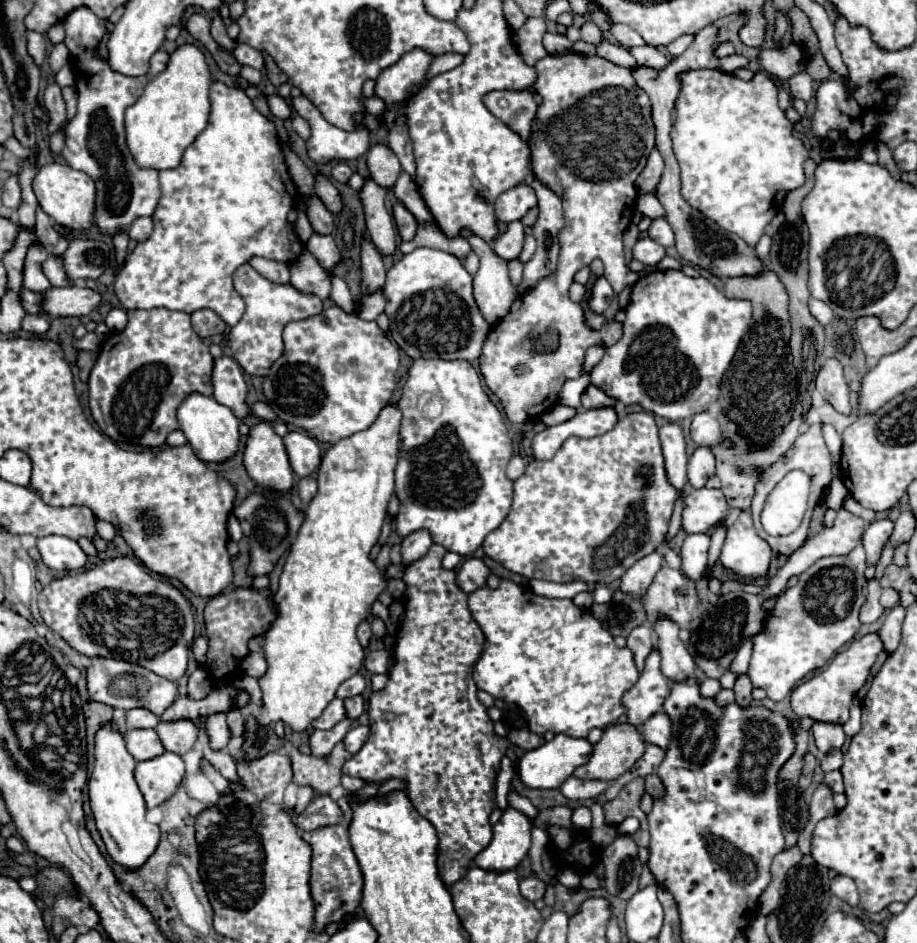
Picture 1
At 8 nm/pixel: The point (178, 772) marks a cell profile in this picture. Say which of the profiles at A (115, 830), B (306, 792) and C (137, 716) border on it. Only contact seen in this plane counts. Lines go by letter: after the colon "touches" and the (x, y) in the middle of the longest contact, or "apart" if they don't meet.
A: touches (138, 786)
B: apart
C: apart

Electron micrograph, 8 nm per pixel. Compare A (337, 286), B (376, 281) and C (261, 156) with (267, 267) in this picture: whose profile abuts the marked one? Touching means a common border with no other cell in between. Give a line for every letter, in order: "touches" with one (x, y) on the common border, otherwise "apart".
A: apart
B: apart
C: touches (270, 259)

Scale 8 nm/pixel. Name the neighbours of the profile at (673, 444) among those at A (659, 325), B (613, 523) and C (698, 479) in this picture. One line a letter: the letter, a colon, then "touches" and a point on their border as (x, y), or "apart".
A: touches (673, 421)
B: touches (664, 465)
C: touches (686, 470)

